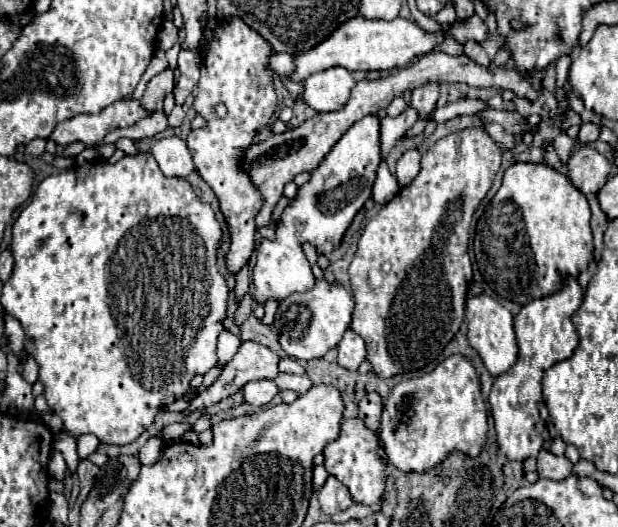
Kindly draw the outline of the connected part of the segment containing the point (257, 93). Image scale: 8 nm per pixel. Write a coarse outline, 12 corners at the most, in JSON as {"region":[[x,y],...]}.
{"region":[[239,17],[203,53],[187,137],[229,229],[255,249],[261,193],[241,169],[277,97],[269,43]]}

